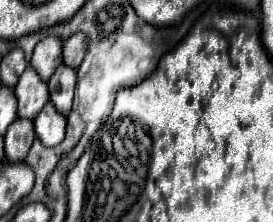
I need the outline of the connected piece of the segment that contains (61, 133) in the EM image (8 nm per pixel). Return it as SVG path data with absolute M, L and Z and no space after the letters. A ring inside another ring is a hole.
M51 102L45 104L45 108L37 114L33 124L35 124L35 132L37 132L37 138L41 140L41 144L45 144L49 148L61 144L61 140L65 138L67 118L63 114L59 114Z

